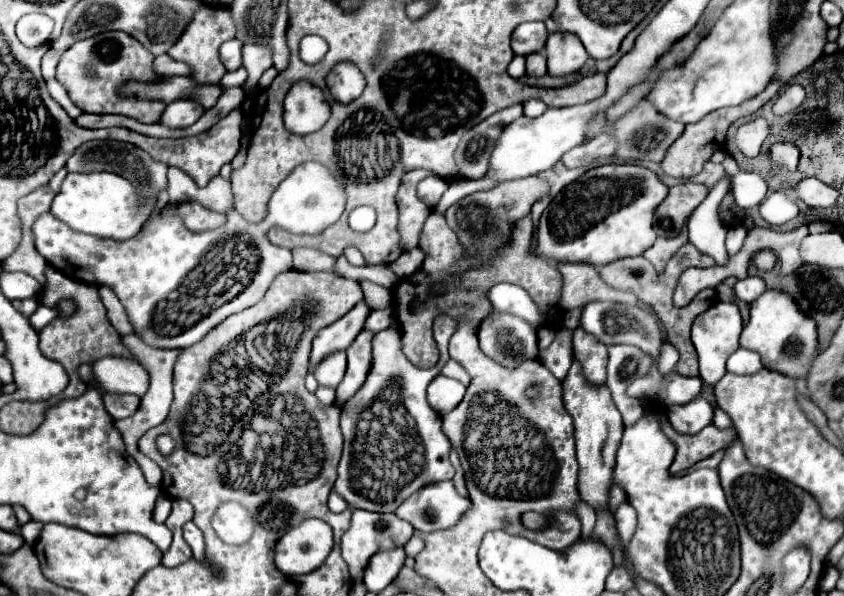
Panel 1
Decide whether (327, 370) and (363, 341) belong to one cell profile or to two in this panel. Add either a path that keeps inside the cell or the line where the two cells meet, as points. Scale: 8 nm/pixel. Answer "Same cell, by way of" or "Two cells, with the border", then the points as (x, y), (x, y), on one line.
Two cells, with the border (336, 389), (337, 386), (339, 386), (339, 384), (343, 381), (343, 378), (346, 374), (346, 351)

